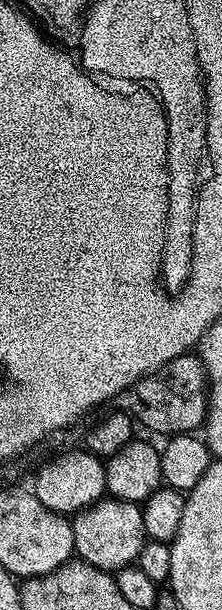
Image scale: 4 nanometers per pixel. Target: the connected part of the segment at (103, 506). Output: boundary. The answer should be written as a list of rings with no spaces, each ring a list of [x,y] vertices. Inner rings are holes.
[[[105,496],[85,510],[73,514],[71,521],[76,557],[100,570],[116,572],[124,566],[134,565],[147,541],[143,528],[143,512],[141,506],[135,502]]]

